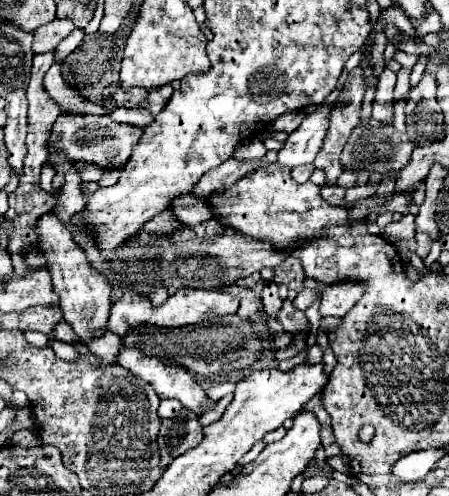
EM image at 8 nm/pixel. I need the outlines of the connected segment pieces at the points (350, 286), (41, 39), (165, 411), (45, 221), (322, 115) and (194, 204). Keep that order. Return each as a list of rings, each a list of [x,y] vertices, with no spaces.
[[[342,282],[334,286],[326,286],[322,292],[320,314],[322,316],[338,316],[342,318],[364,294],[364,284],[360,282]]]
[[[54,20],[52,24],[44,24],[34,30],[34,42],[32,42],[32,52],[50,52],[54,50],[70,32],[74,30],[74,24],[70,20]]]
[[[162,400],[160,408],[158,408],[158,414],[160,414],[160,418],[174,418],[174,416],[178,416],[178,412],[182,408],[184,406],[178,400]]]
[[[46,214],[38,220],[36,234],[44,250],[44,256],[50,264],[52,284],[54,284],[54,292],[60,296],[60,308],[64,312],[64,320],[76,330],[78,336],[82,336],[84,346],[90,348],[92,354],[102,358],[102,364],[116,362],[118,350],[122,346],[122,338],[110,332],[106,332],[100,338],[92,336],[96,328],[102,328],[108,322],[110,306],[112,306],[112,288],[108,288],[108,282],[104,280],[104,276],[100,276],[100,272],[92,272],[88,258],[84,258],[84,250],[72,240],[68,228],[64,228],[64,224],[60,224],[60,220],[56,220],[54,214]]]
[[[326,102],[320,104],[312,114],[308,114],[300,128],[296,128],[288,140],[284,142],[284,148],[278,152],[278,164],[284,168],[294,168],[300,164],[310,164],[314,162],[316,154],[322,148],[324,132],[328,130],[328,112],[332,112],[332,104],[336,102]]]
[[[190,194],[188,196],[178,196],[176,200],[172,200],[172,208],[170,210],[174,212],[174,216],[182,224],[188,224],[188,226],[196,226],[200,222],[206,222],[206,220],[214,218],[208,202],[192,198]]]

